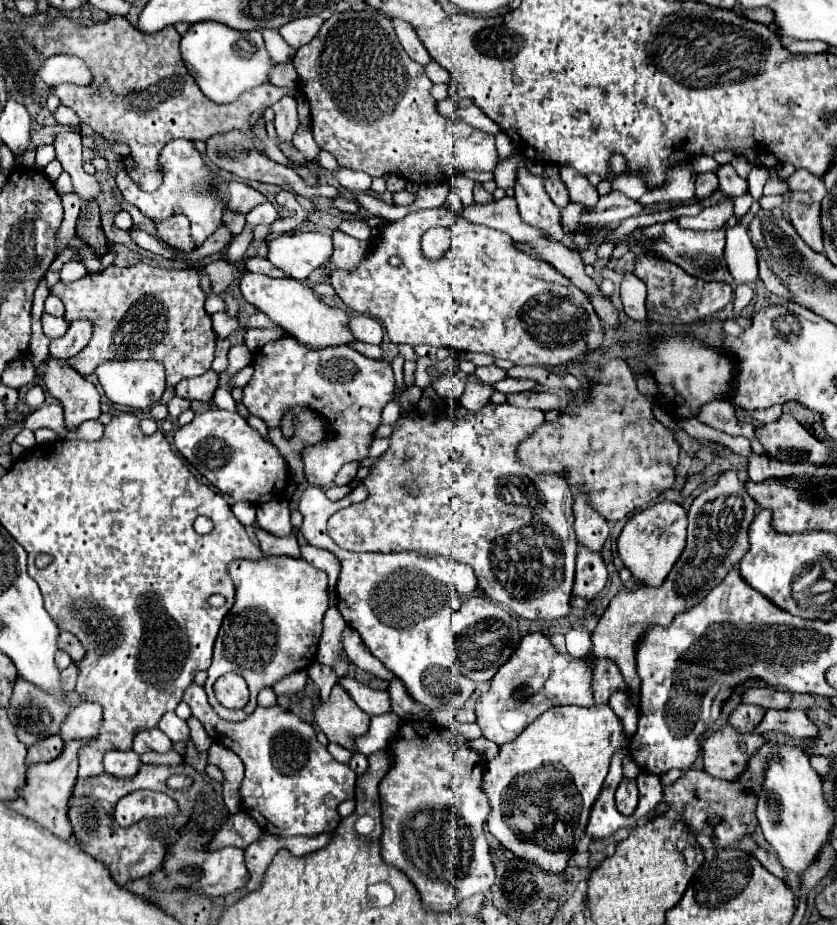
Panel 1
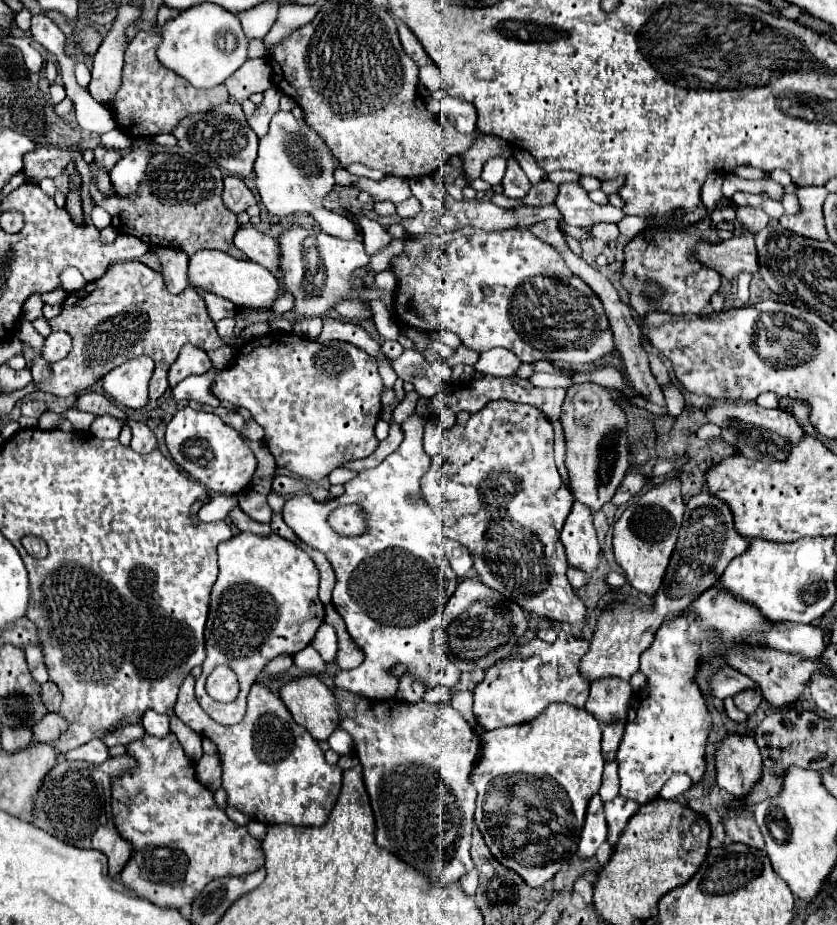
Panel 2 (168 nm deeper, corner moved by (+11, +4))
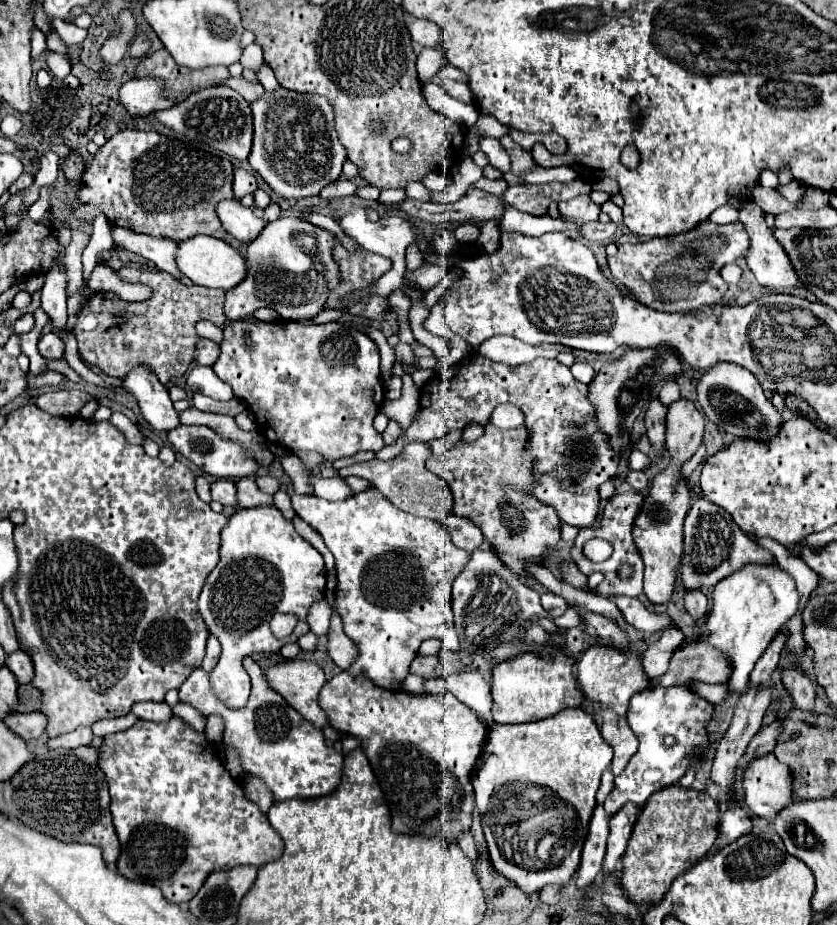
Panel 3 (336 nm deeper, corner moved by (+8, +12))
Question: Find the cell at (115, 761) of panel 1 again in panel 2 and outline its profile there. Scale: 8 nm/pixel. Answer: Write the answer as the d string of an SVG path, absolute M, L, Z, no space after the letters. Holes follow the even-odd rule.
M92 739L92 741L84 743L84 745L80 745L80 747L72 749L72 751L68 751L68 753L58 755L58 757L68 759L68 761L80 759L80 761L88 761L88 763L98 765L98 763L102 763L108 757L108 747L100 739Z

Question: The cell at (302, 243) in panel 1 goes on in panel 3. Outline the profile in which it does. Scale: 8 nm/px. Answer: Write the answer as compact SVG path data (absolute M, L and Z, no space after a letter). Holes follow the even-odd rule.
M225 199L217 205L217 215L223 223L223 227L239 239L241 245L251 243L257 235L261 235L265 221L257 215L253 215L251 209L243 207L239 199Z

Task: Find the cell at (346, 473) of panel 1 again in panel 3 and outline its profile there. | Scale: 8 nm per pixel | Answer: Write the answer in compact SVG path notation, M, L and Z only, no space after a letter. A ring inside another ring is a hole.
M469 355L445 371L435 371L421 389L429 389L429 393L421 391L419 417L399 435L397 443L385 445L377 459L389 461L403 451L405 443L439 439L447 431L463 429L469 421L485 425L499 403L513 403L525 415L531 435L527 449L537 459L535 479L539 485L533 489L533 495L543 503L549 501L567 525L579 529L595 525L599 515L597 487L613 477L619 455L609 451L605 435L595 427L593 407L587 401L587 385L579 383L569 367L551 359L535 359L509 367L481 355Z

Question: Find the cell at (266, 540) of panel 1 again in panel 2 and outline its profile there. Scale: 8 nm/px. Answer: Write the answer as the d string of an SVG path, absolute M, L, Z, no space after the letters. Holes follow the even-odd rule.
M234 507L234 509L228 513L228 517L232 519L232 523L234 523L240 531L250 531L250 533L256 533L256 535L268 535L268 533L272 533L270 525L264 525L264 523L258 523L258 521L254 521L254 519L250 519L240 507Z

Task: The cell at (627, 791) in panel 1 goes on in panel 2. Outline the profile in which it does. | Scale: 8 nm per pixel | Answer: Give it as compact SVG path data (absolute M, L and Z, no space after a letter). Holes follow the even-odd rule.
M616 797L610 803L606 803L604 809L606 809L606 821L608 821L608 843L614 849L626 823L638 811L638 803L630 803L628 799Z

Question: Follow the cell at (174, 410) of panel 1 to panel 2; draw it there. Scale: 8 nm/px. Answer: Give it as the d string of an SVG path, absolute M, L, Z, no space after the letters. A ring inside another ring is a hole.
M212 371L208 375L200 375L200 377L186 377L184 381L180 381L172 393L174 397L180 399L188 399L188 401L198 401L202 405L210 405L210 407L218 407L220 399L210 391L210 383L212 383L214 375Z

